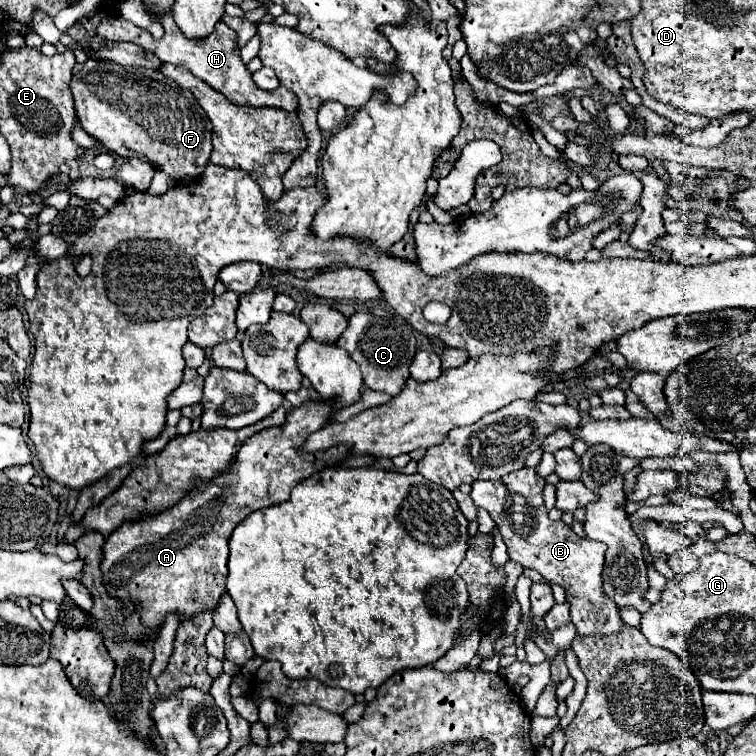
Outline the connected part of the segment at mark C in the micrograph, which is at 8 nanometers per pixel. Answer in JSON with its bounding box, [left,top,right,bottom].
[338,312,416,396]

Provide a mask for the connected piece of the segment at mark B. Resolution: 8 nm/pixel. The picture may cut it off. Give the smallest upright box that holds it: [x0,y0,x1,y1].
[470,466,626,636]

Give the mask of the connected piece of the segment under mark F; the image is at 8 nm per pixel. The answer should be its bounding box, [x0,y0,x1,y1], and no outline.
[68,58,212,180]

